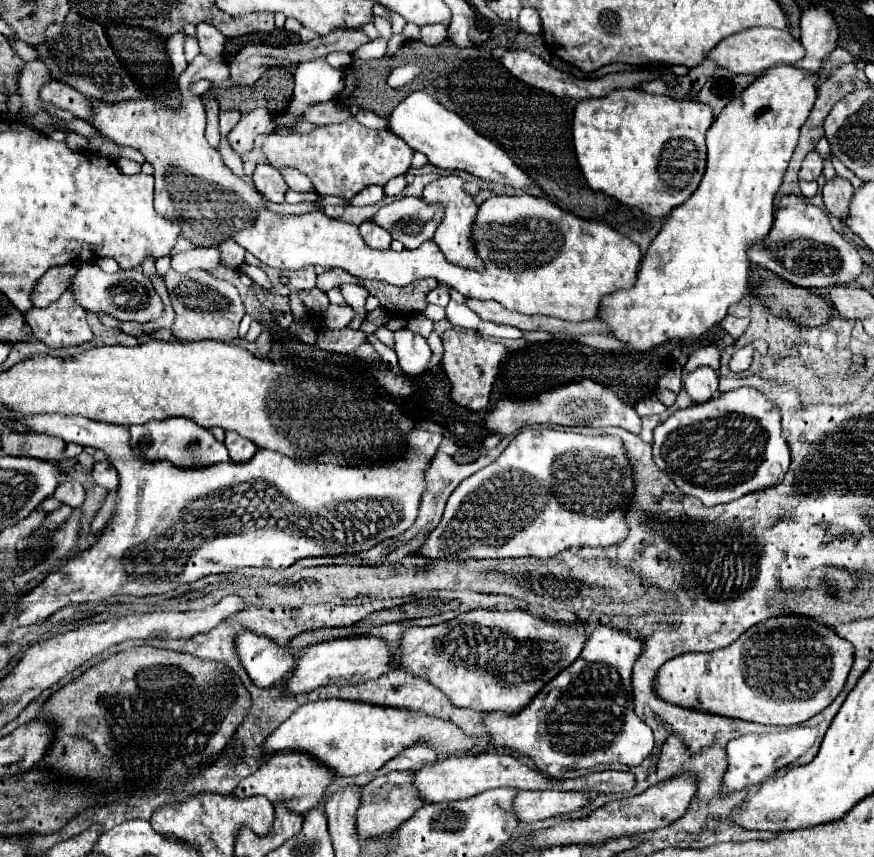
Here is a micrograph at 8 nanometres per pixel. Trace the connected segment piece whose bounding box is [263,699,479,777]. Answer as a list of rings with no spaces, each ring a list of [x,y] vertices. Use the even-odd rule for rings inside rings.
[[[325,699],[299,707],[265,741],[263,751],[265,753],[295,751],[295,749],[309,751],[321,763],[333,769],[339,777],[347,777],[377,771],[395,755],[399,755],[405,747],[413,747],[417,743],[427,743],[429,747],[441,753],[469,751],[479,745],[475,737],[465,735],[465,731],[459,729],[457,725],[445,719],[435,719],[421,711],[371,705],[363,701]]]

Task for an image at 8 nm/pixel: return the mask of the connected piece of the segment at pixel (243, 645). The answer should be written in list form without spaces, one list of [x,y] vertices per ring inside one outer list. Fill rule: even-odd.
[[[243,631],[235,639],[235,647],[243,667],[257,687],[279,685],[295,671],[295,655],[265,635]]]

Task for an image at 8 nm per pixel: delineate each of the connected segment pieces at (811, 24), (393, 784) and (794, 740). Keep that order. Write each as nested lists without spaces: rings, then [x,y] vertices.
[[[805,9],[801,13],[801,45],[805,47],[805,57],[797,63],[797,67],[819,73],[823,59],[837,47],[837,35],[837,25],[827,9]]]
[[[395,771],[385,777],[375,777],[371,783],[363,787],[361,807],[357,811],[357,827],[361,839],[395,831],[405,819],[409,819],[423,805],[419,791],[413,787],[413,773],[415,771]]]
[[[789,727],[785,731],[777,731],[777,733],[749,733],[743,735],[739,739],[733,739],[727,745],[727,757],[729,757],[729,767],[723,775],[723,783],[721,783],[721,795],[731,795],[735,791],[741,791],[745,787],[751,785],[761,785],[765,779],[773,777],[777,773],[777,769],[787,767],[791,763],[795,763],[817,739],[817,729],[813,727]]]

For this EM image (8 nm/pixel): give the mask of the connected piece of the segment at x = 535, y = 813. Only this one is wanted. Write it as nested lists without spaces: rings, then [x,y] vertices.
[[[519,791],[517,817],[521,823],[535,823],[579,811],[589,803],[587,791]]]

